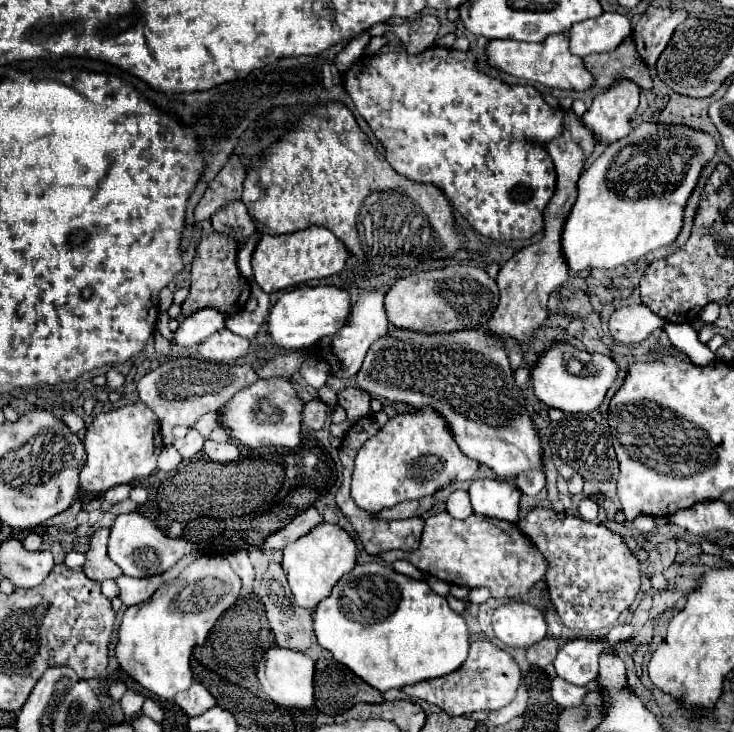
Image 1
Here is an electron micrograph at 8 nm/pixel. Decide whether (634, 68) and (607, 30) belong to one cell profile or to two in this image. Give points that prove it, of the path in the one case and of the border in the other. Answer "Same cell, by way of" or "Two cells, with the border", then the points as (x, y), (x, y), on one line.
Two cells, with the border (583, 59), (585, 56), (588, 56), (589, 54), (602, 54), (605, 52), (612, 52), (613, 50), (616, 50), (627, 38), (632, 37)

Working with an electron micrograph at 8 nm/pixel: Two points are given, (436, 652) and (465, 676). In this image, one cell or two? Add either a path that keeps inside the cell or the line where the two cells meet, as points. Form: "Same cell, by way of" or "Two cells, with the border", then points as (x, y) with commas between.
Two cells, with the border (400, 689), (406, 685), (448, 676), (456, 672), (467, 660), (472, 640)

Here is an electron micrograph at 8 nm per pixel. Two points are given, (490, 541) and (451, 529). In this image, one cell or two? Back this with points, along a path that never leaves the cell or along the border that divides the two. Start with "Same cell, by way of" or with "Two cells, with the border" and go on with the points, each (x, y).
Same cell, by way of (471, 537)

